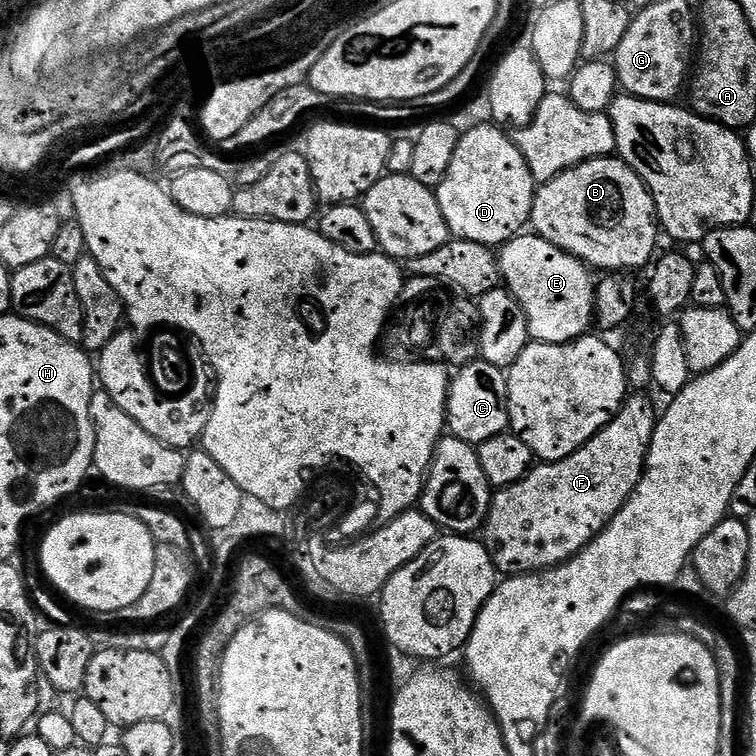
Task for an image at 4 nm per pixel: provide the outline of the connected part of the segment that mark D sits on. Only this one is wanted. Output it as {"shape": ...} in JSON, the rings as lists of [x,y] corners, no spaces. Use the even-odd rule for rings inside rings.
{"shape":[[[492,122],[487,123],[461,135],[458,150],[454,150],[454,162],[450,162],[446,178],[442,178],[442,182],[434,191],[438,206],[448,223],[448,231],[455,239],[503,246],[513,236],[521,235],[531,221],[532,203],[536,197],[538,182],[530,174],[530,166],[526,166],[526,158],[522,158],[515,139],[503,127]]]}

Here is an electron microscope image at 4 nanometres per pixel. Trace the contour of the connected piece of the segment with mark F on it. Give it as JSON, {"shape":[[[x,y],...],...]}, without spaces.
{"shape":[[[644,394],[629,395],[616,417],[574,454],[561,460],[537,463],[521,480],[499,489],[492,497],[482,529],[482,543],[488,549],[497,573],[509,577],[523,576],[525,572],[542,572],[578,555],[632,497],[644,473],[644,463],[648,461],[648,447],[657,419],[657,409],[652,409]]]}

